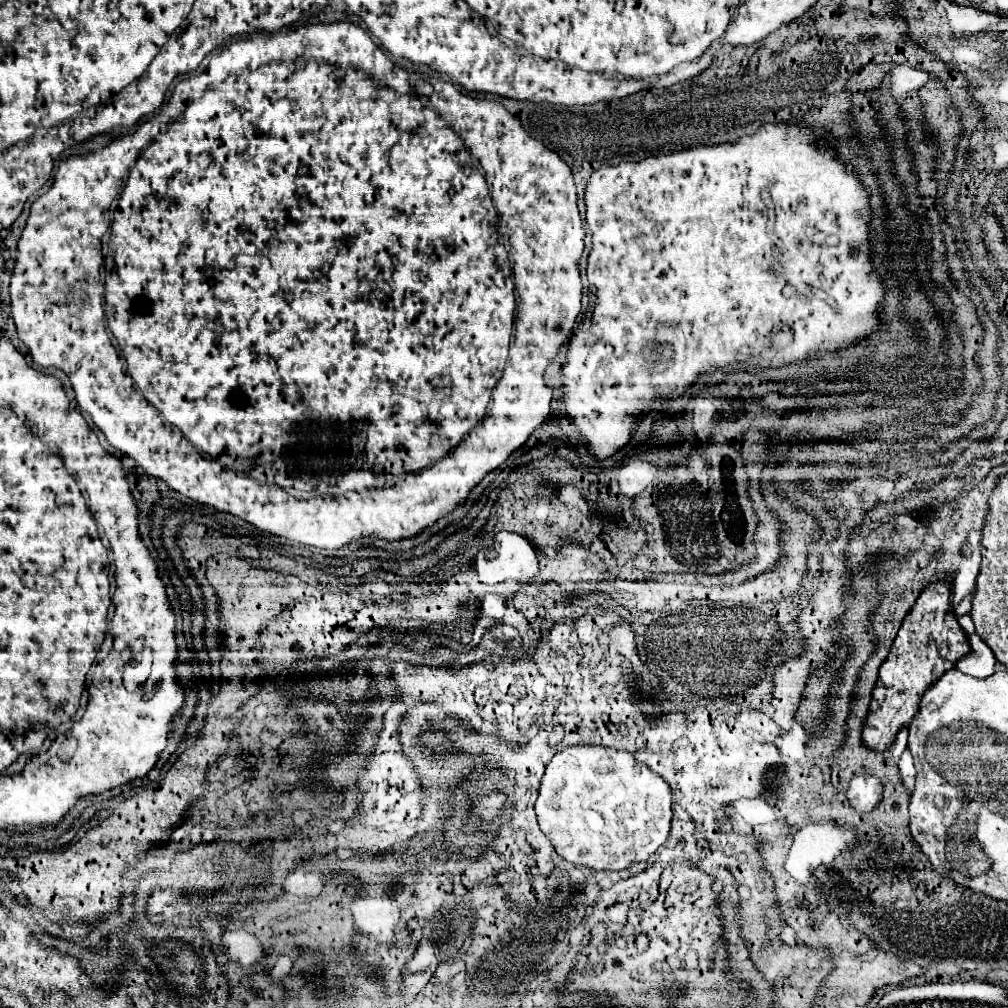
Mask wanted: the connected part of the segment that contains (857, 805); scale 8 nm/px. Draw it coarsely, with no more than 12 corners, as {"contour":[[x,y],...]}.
{"contour":[[871,775],[854,776],[850,806],[868,814],[883,799],[883,785]]}

